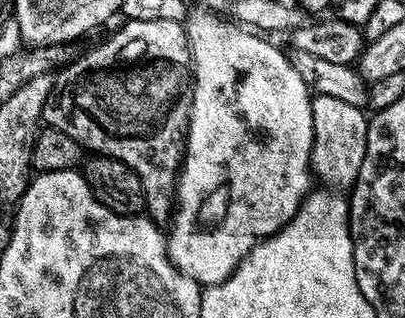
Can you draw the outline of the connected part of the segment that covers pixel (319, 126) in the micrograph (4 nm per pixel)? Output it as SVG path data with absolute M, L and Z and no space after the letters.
M314 95L312 98L312 123L314 125L314 141L310 150L310 169L319 184L330 189L350 189L358 180L360 165L364 161L364 149L368 137L368 115L356 105L348 105L348 101L340 101L337 97Z

